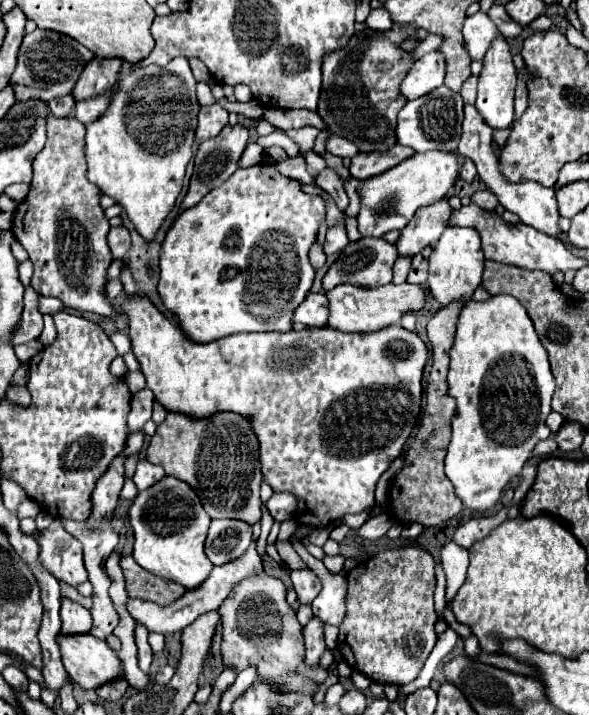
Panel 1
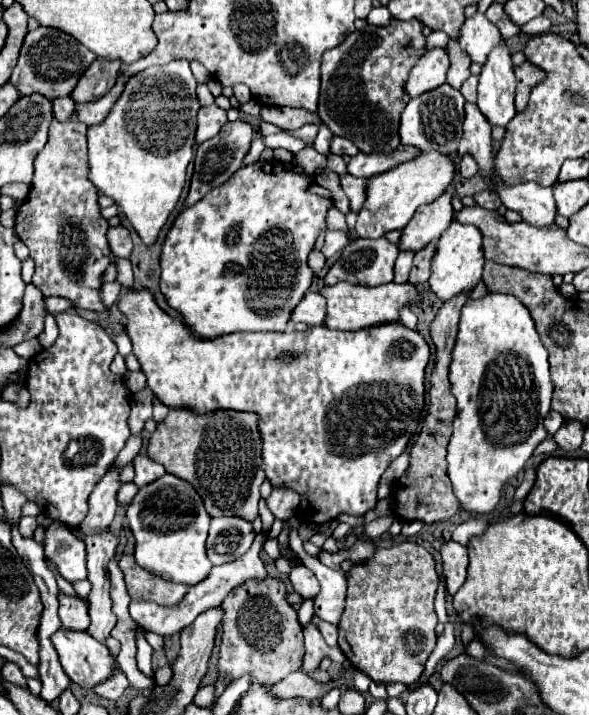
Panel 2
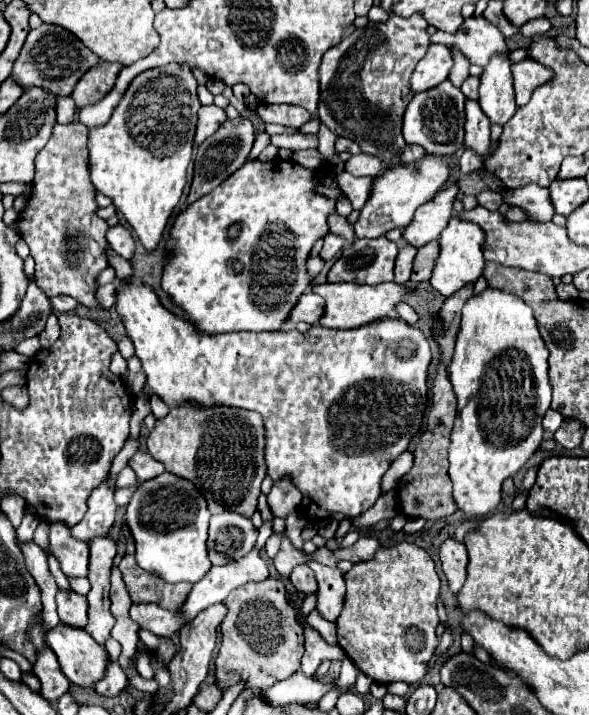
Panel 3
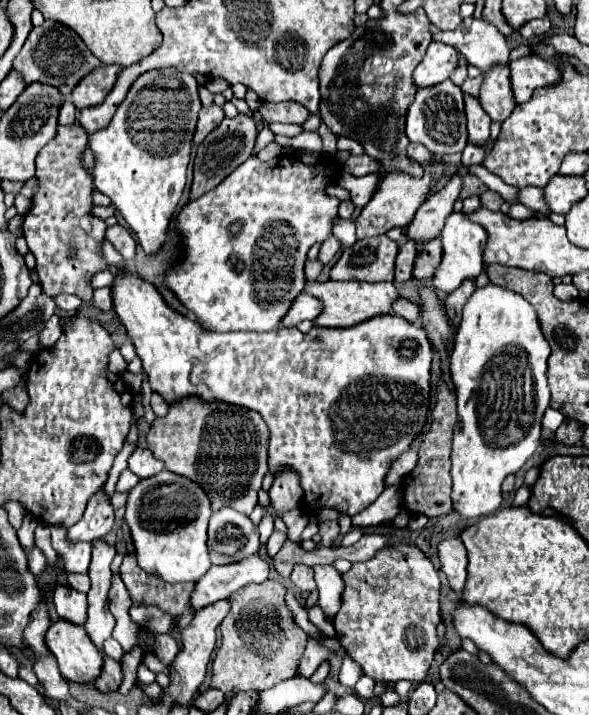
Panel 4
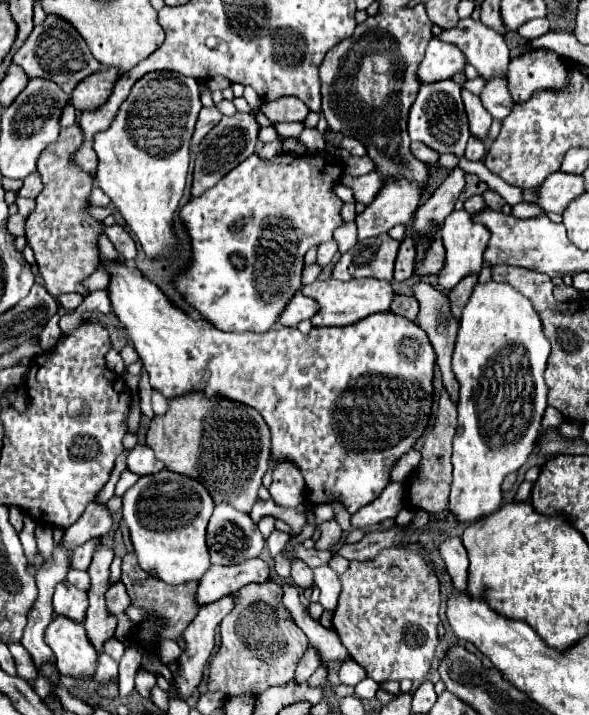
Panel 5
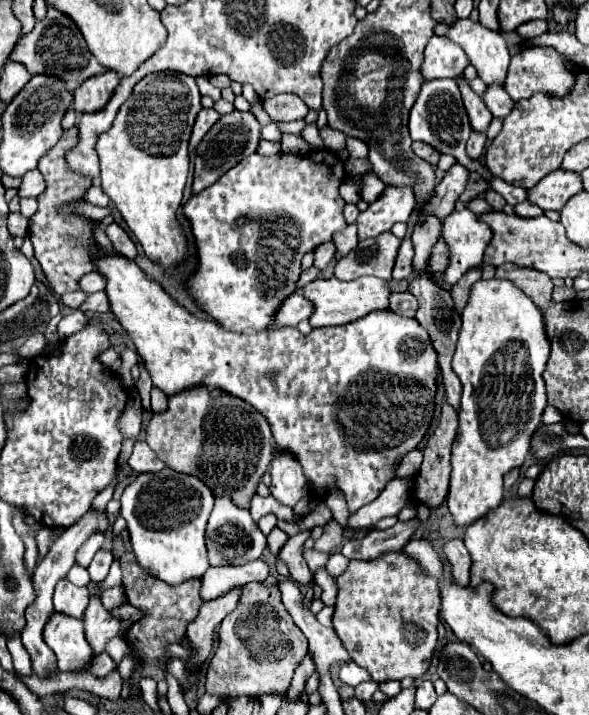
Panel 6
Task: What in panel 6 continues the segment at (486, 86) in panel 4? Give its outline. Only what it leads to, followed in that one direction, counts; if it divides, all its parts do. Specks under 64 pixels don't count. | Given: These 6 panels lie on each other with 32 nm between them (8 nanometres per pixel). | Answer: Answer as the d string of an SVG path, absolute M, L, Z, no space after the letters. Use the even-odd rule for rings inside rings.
M498 84L488 86L488 90L486 90L486 94L482 96L482 100L486 102L486 106L490 108L490 112L492 112L494 118L506 118L506 116L510 114L512 106L514 106L514 100L512 100L512 98L506 94L506 90L504 90L502 86L498 86Z

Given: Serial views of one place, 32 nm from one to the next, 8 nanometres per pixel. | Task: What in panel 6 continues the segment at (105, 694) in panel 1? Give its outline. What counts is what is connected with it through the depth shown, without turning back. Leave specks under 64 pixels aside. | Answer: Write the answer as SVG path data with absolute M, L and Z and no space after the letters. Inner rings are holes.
M106 652L94 656L92 662L90 662L90 672L92 672L94 676L98 676L98 678L104 678L104 676L106 676L108 672L112 672L114 668L116 668L116 664L112 662L112 658L110 658Z

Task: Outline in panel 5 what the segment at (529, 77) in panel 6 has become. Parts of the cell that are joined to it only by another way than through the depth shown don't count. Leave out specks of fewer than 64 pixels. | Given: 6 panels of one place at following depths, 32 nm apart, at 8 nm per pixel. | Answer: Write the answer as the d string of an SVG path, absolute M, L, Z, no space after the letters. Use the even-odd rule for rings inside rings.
M530 50L510 60L506 80L514 102L522 102L538 90L564 90L568 86L568 64L554 50Z

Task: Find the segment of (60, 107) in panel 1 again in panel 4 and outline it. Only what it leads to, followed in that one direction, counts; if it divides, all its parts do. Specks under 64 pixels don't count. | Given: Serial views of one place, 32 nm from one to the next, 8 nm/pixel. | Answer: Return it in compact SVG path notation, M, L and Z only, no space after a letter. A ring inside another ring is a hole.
M66 100L66 104L62 104L62 110L60 110L60 118L58 118L58 122L64 124L64 126L68 126L68 124L72 124L74 120L76 120L76 108L74 108L72 102Z

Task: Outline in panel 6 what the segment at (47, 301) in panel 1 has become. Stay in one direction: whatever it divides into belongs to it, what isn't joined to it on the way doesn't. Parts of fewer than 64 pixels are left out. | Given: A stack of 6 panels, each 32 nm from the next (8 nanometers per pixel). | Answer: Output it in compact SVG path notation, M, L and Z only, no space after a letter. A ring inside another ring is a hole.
M70 292L62 296L62 302L70 308L80 308L86 302L86 294L84 292Z

